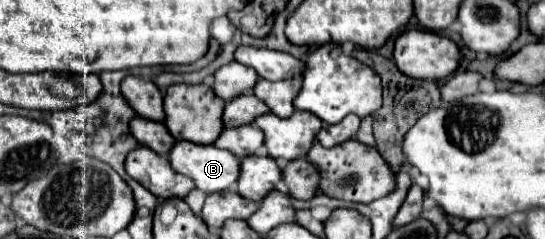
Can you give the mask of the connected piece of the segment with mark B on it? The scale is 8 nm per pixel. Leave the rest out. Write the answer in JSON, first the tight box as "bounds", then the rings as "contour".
{"bounds":[167,141,239,193],"contour":[[[177,141],[167,159],[177,173],[191,177],[205,193],[231,189],[239,179],[239,159],[215,145]]]}

